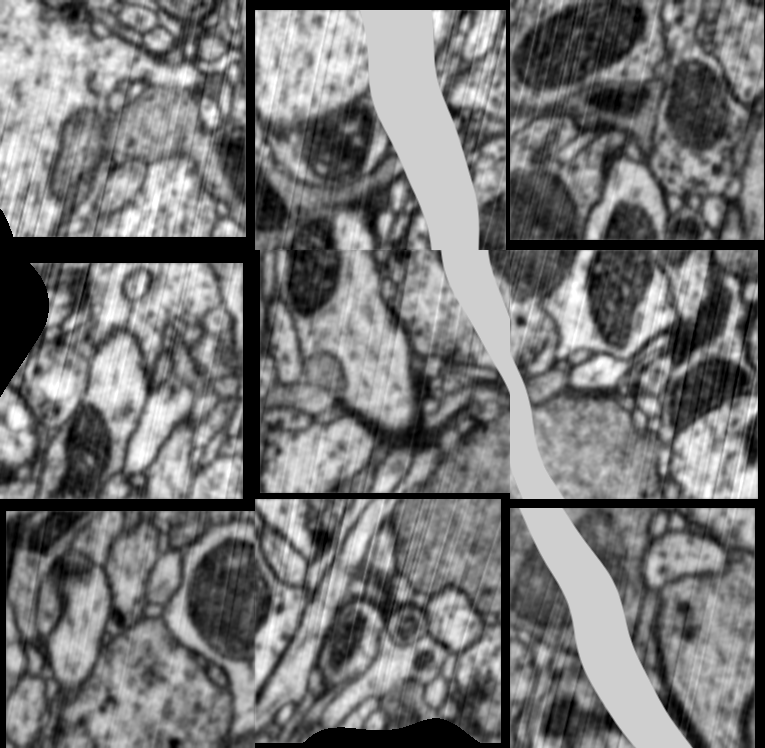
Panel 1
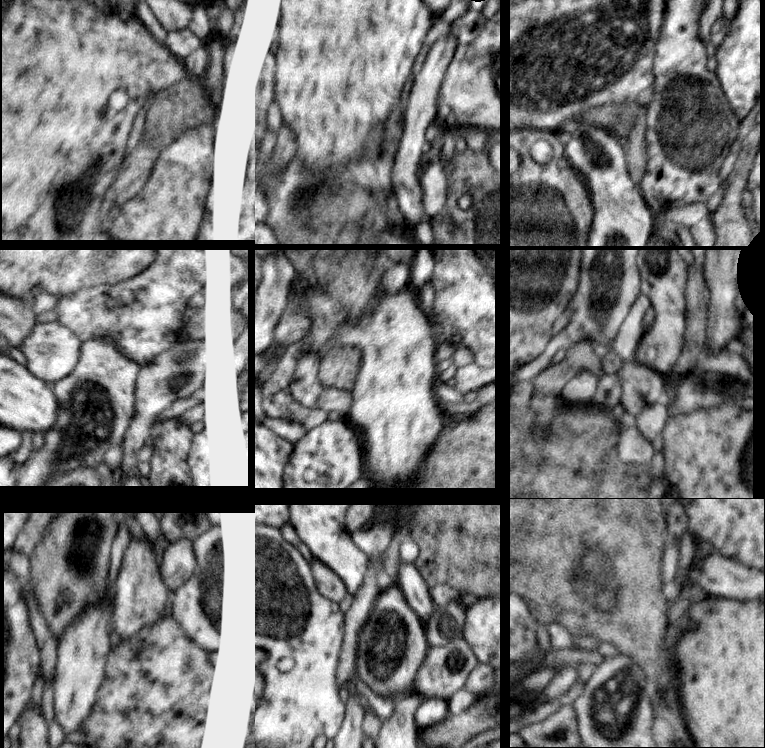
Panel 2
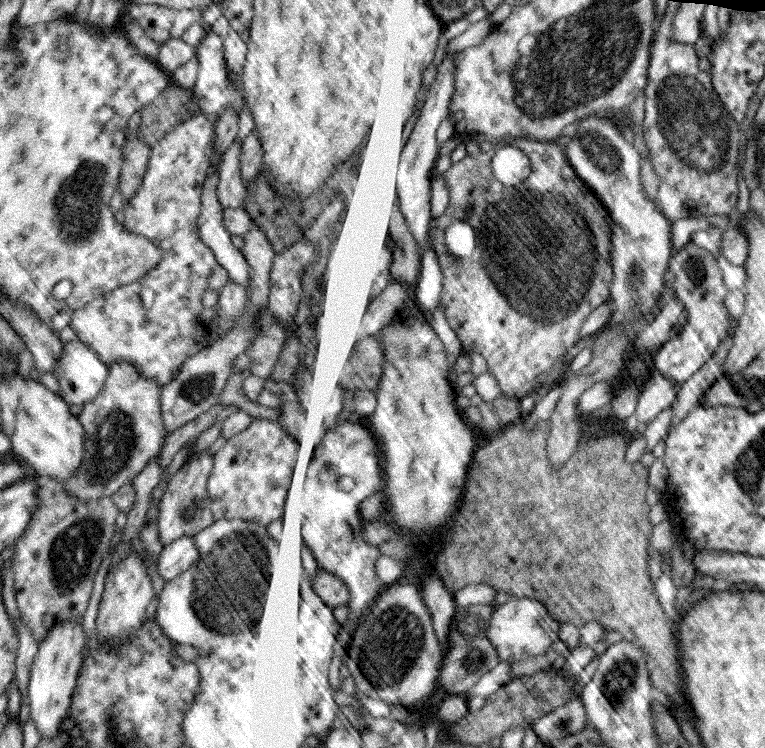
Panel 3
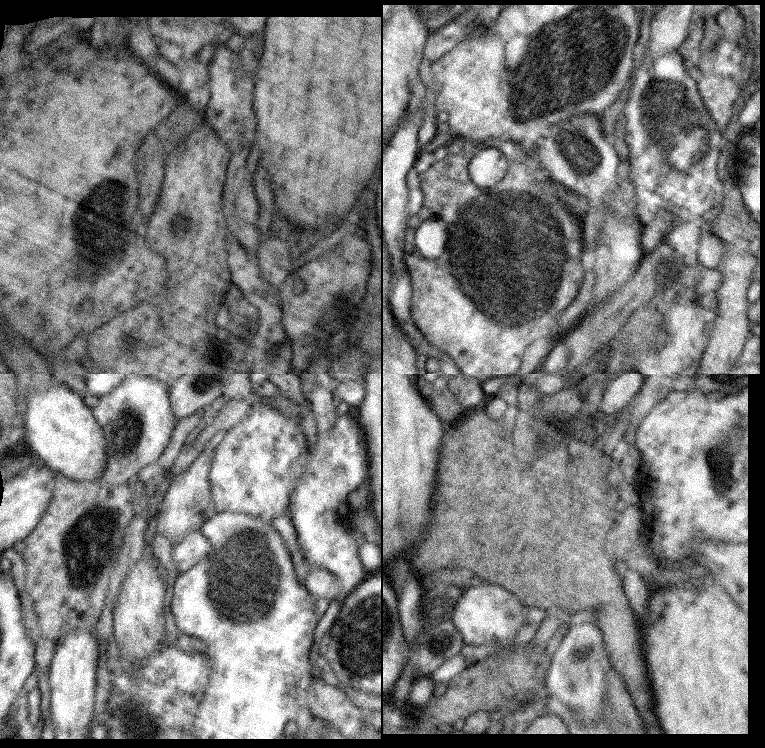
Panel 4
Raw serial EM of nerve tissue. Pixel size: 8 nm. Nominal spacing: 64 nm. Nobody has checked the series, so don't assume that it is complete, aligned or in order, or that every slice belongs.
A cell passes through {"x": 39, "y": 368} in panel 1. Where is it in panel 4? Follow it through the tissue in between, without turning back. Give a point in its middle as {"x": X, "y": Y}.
{"x": 106, "y": 374}

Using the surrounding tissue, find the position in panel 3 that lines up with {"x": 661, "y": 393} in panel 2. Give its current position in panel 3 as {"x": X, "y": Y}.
{"x": 676, "y": 396}

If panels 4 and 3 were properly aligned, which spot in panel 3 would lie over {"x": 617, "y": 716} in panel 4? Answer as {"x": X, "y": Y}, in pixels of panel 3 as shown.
{"x": 658, "y": 733}

